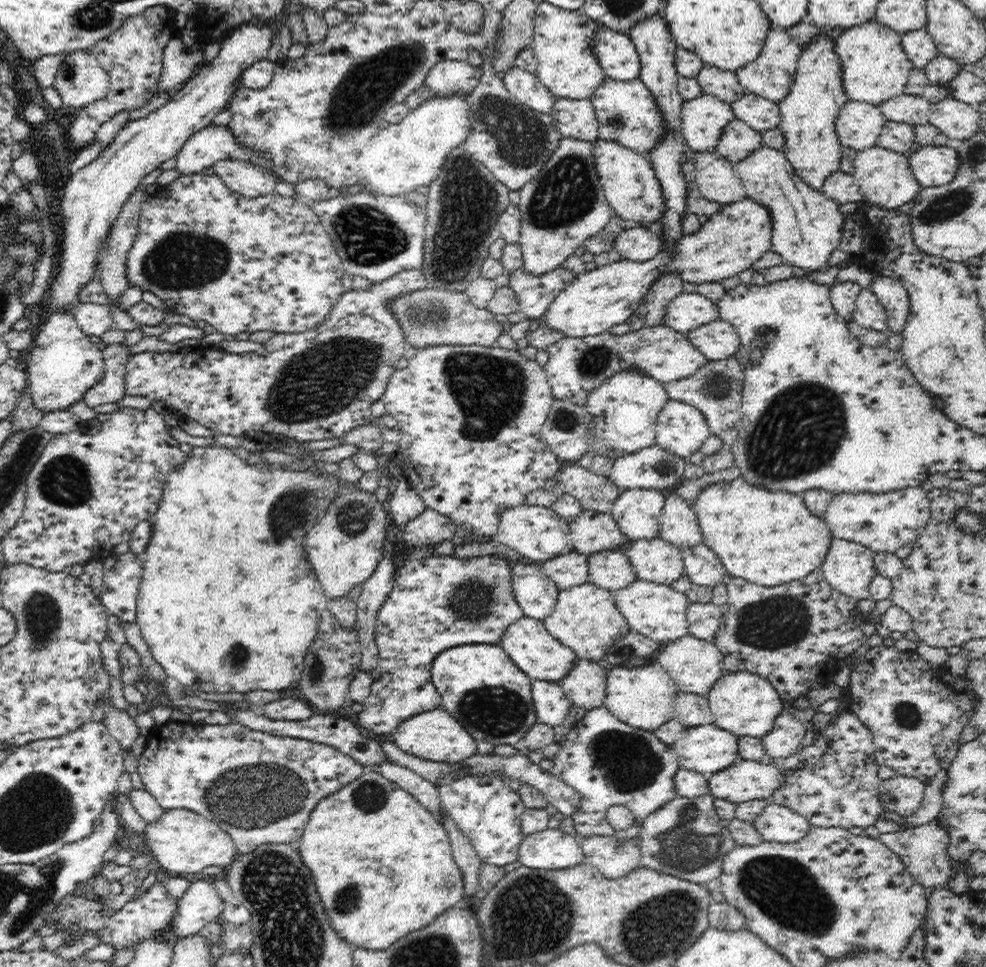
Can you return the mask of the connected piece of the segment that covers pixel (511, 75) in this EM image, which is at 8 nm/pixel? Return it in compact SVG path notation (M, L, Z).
M515 64L504 70L501 79L504 87L518 102L538 112L551 112L556 100L534 72Z

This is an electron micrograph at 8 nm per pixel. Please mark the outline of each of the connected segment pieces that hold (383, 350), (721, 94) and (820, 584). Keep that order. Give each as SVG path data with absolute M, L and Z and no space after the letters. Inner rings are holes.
M418 270L398 273L387 278L384 282L372 283L370 286L366 286L364 290L350 289L344 292L334 303L334 307L327 320L320 326L298 333L275 333L272 338L265 342L267 352L264 356L257 355L254 352L242 354L229 353L218 346L203 347L202 345L191 348L185 353L145 351L133 354L126 365L126 392L130 396L147 396L155 402L160 401L164 403L165 408L169 409L167 416L172 422L176 422L180 417L191 419L199 422L202 426L206 426L206 428L210 428L210 430L215 430L219 434L248 437L256 442L260 442L262 445L286 439L299 442L334 439L335 437L342 436L342 434L346 434L346 432L350 432L353 428L375 423L376 418L371 413L370 405L379 400L385 393L389 378L395 370L394 362L403 356L404 350L408 346L402 325L399 323L398 317L394 315L394 311L392 311L391 302L414 291L422 291L426 288L428 288L426 277Z
M705 66L697 76L703 94L709 94L724 103L736 102L746 93L732 71L720 70L715 66Z
M821 570L808 574L804 580L784 583L774 588L750 584L742 578L732 578L727 584L727 604L723 606L721 628L712 642L724 656L724 668L730 672L748 670L768 680L780 698L790 704L809 692L830 683L840 661L854 653L868 636L860 630L867 619L858 610L859 599L848 596L830 586Z

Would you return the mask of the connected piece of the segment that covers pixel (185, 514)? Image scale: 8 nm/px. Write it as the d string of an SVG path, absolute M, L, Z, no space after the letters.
M193 447L194 450L190 452L186 460L179 465L176 469L170 472L168 478L166 479L165 489L158 505L157 514L153 516L154 520L154 532L151 536L149 545L146 550L141 554L143 559L143 573L137 594L137 610L136 610L136 624L139 626L142 638L144 642L148 645L148 649L154 658L154 661L165 671L168 677L176 679L185 689L189 690L199 690L205 693L241 693L246 694L252 691L266 691L266 692L280 692L288 689L290 686L294 685L294 682L299 681L301 674L304 669L304 656L306 656L309 650L310 643L313 642L316 634L318 634L318 624L320 622L320 612L327 608L327 598L325 590L321 587L319 580L317 579L317 574L313 570L311 562L307 559L307 553L304 554L304 532L308 532L314 524L316 524L320 515L328 508L330 502L334 502L338 498L338 492L342 489L338 481L336 481L336 476L329 475L326 472L321 475L316 475L310 471L305 472L295 472L290 470L283 470L280 467L258 467L258 465L251 466L246 463L245 459L238 454L234 454L228 447Z

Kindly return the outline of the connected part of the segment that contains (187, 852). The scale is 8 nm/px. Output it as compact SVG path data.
M184 808L164 809L160 818L146 822L144 834L144 843L152 850L156 860L169 871L186 877L204 870L206 866L226 868L238 853L232 837L223 828L205 816Z

